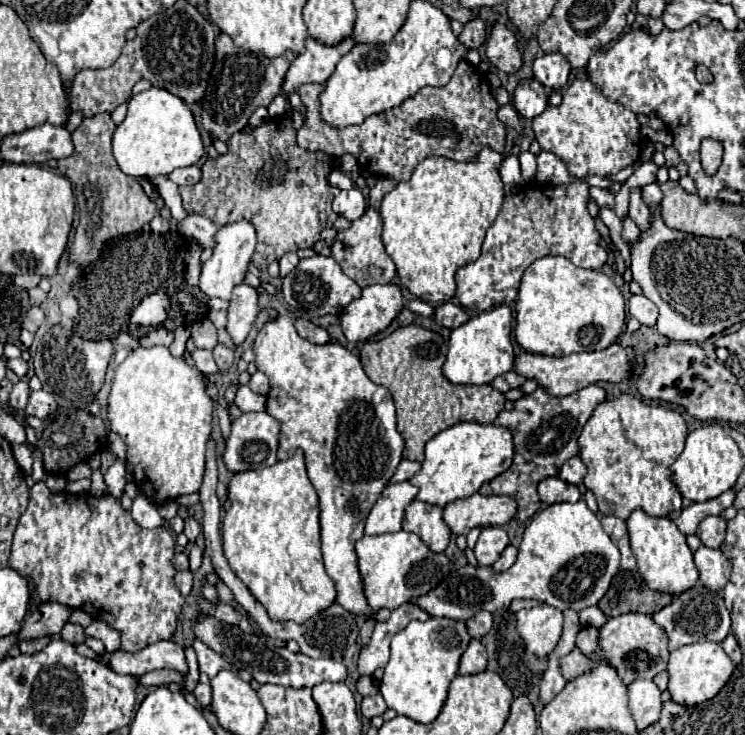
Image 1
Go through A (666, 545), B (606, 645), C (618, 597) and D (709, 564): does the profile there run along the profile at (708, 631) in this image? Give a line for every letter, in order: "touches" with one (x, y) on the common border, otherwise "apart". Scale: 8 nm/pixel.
A: touches (687, 589)
B: touches (664, 631)
C: touches (663, 607)
D: touches (707, 587)

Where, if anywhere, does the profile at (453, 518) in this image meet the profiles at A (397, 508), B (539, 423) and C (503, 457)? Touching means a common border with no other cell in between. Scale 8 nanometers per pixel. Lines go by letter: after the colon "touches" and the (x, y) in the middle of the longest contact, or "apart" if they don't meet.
A: apart
B: touches (511, 497)
C: touches (460, 498)

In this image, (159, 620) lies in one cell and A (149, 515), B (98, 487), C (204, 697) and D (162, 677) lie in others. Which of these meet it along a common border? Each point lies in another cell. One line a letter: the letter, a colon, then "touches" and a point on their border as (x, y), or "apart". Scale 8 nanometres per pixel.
A: touches (141, 525)
B: touches (96, 495)
C: apart
D: apart

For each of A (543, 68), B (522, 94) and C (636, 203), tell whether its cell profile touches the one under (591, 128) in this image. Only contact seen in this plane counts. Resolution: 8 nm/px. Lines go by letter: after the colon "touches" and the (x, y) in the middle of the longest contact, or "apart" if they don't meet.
A: touches (567, 84)
B: touches (541, 112)
C: apart

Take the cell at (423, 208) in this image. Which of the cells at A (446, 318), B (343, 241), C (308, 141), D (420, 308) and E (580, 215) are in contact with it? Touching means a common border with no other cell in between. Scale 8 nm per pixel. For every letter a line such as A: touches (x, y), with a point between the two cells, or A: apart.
A: touches (443, 302)
B: touches (384, 245)
C: touches (449, 159)
D: touches (423, 299)
E: touches (480, 251)

